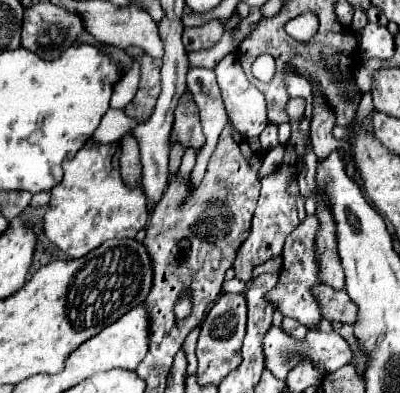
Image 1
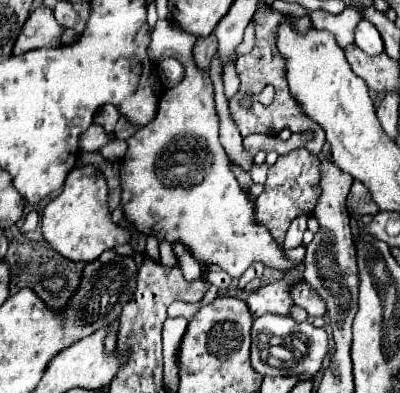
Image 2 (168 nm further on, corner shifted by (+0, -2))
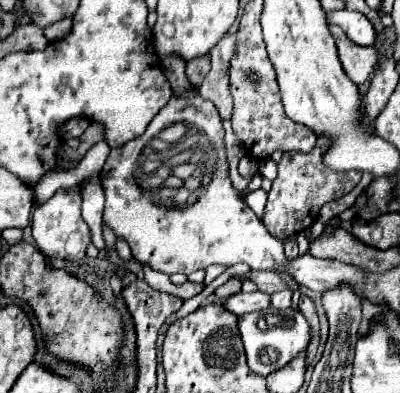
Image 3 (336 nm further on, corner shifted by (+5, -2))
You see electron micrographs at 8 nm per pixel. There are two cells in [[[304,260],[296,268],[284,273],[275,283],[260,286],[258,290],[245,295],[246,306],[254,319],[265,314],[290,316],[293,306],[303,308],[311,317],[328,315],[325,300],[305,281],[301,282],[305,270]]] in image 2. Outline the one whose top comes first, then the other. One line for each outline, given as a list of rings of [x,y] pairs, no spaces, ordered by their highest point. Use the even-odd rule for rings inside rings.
[[[304,260],[298,261],[296,268],[285,272],[279,281],[260,286],[253,293],[245,295],[246,306],[249,306],[253,320],[265,314],[290,316],[291,308],[294,306],[291,290],[297,282],[301,282],[304,265]]]
[[[305,281],[297,282],[291,294],[294,306],[303,308],[311,317],[319,318],[328,315],[325,300]]]

